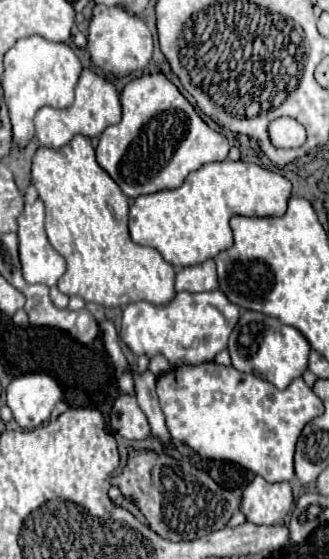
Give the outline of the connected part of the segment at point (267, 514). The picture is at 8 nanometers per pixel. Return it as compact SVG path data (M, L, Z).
M255 476L245 488L241 510L253 524L277 524L293 506L293 492L287 482L267 482Z

